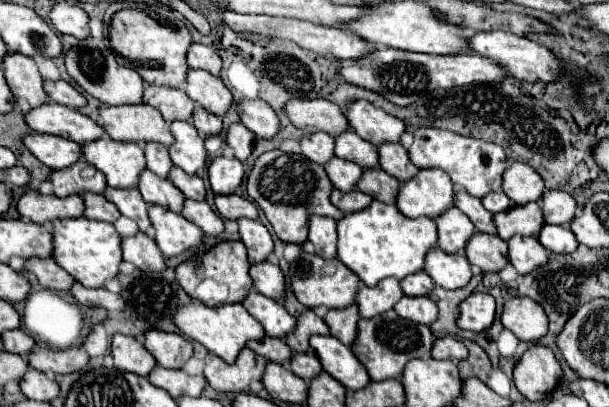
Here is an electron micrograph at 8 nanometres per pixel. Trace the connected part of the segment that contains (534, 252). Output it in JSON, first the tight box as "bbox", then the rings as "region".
{"bbox":[507,236,547,274],"region":[[[513,236],[507,244],[509,244],[509,252],[507,252],[509,264],[519,274],[529,274],[547,262],[547,250],[537,238]]]}

